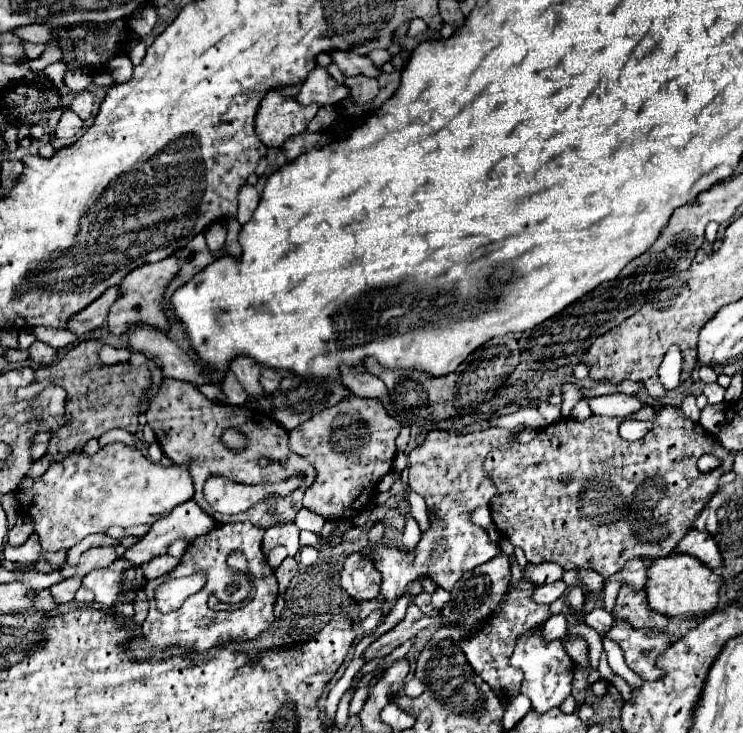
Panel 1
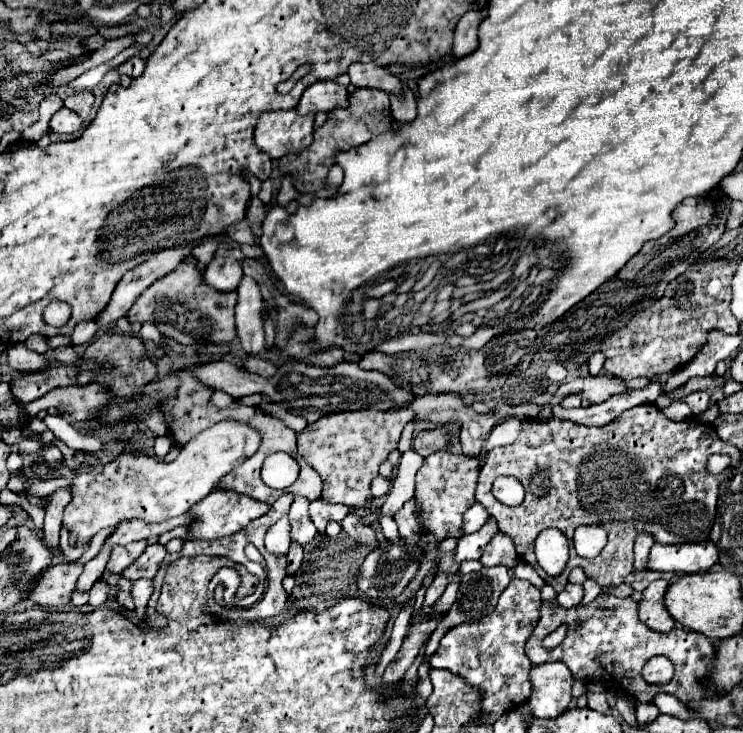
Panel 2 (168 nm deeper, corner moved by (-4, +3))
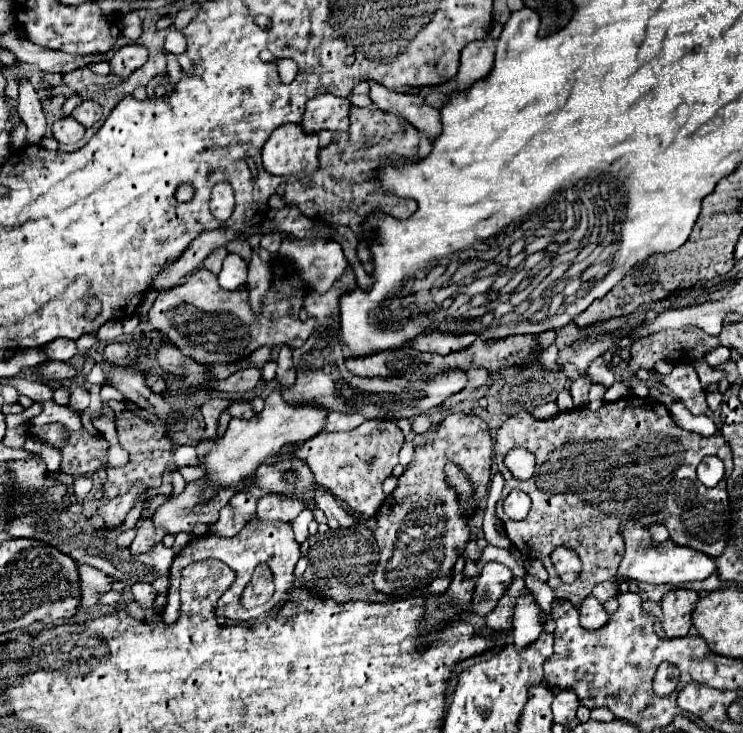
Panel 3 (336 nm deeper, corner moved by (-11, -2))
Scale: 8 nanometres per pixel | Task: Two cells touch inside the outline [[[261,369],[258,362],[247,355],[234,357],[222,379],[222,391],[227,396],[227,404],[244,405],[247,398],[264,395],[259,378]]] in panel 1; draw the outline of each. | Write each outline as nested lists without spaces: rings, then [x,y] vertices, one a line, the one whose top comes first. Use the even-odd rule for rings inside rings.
[[[247,355],[234,357],[233,361],[229,363],[228,369],[236,375],[237,381],[242,384],[243,390],[247,391],[249,398],[265,394],[259,381],[263,366],[251,360],[251,357]]]
[[[226,370],[225,374],[221,377],[222,379],[222,391],[227,396],[227,404],[232,405],[244,405],[247,402],[247,391],[243,390],[242,384],[237,381],[236,375]]]

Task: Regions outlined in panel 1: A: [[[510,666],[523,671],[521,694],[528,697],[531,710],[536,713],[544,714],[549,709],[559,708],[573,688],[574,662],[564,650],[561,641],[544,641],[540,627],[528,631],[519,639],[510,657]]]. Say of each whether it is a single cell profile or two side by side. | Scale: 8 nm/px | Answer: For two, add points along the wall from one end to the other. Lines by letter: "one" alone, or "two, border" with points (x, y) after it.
A: one

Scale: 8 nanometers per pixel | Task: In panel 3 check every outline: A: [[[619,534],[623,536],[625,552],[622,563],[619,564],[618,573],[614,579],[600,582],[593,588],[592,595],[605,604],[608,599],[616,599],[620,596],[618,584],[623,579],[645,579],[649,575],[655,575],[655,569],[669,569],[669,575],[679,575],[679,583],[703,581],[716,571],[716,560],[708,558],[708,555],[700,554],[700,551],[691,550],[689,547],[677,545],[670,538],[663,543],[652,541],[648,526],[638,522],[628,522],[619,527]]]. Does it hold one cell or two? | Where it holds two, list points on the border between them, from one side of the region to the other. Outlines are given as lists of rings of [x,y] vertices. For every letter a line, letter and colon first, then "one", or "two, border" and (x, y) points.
A: one

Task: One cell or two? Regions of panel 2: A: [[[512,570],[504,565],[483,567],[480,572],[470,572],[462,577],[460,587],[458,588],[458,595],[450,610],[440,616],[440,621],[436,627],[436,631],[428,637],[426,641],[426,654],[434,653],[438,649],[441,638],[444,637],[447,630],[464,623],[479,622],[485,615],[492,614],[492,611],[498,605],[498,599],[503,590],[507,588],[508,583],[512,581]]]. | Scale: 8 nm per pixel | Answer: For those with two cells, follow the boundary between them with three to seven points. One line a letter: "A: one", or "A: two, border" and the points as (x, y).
A: one

